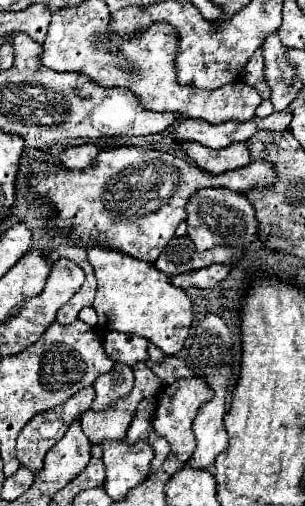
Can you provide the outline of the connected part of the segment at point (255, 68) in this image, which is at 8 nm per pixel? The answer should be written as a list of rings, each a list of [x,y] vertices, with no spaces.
[[[261,49],[253,53],[253,57],[251,57],[249,63],[245,65],[241,77],[243,77],[245,83],[249,83],[251,87],[255,87],[255,89],[261,93],[263,99],[269,99],[271,91],[267,89],[267,83],[265,83],[265,79],[263,79],[263,57],[261,57]]]

